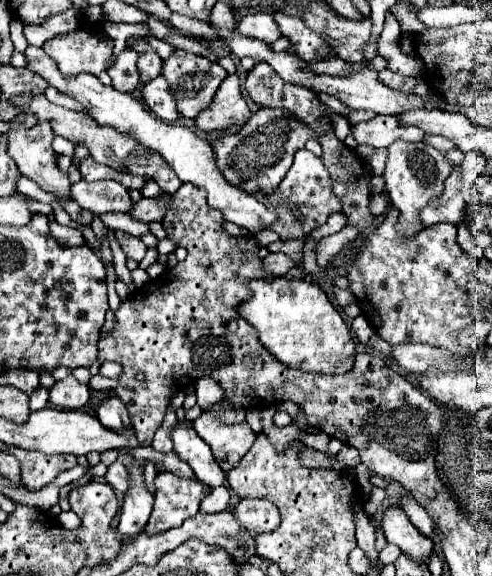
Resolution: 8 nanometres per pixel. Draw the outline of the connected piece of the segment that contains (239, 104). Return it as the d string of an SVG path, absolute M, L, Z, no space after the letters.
M231 74L221 82L221 88L217 90L213 104L205 112L201 112L201 116L195 118L195 124L201 130L225 130L241 126L249 114L251 112L241 96L239 76Z

